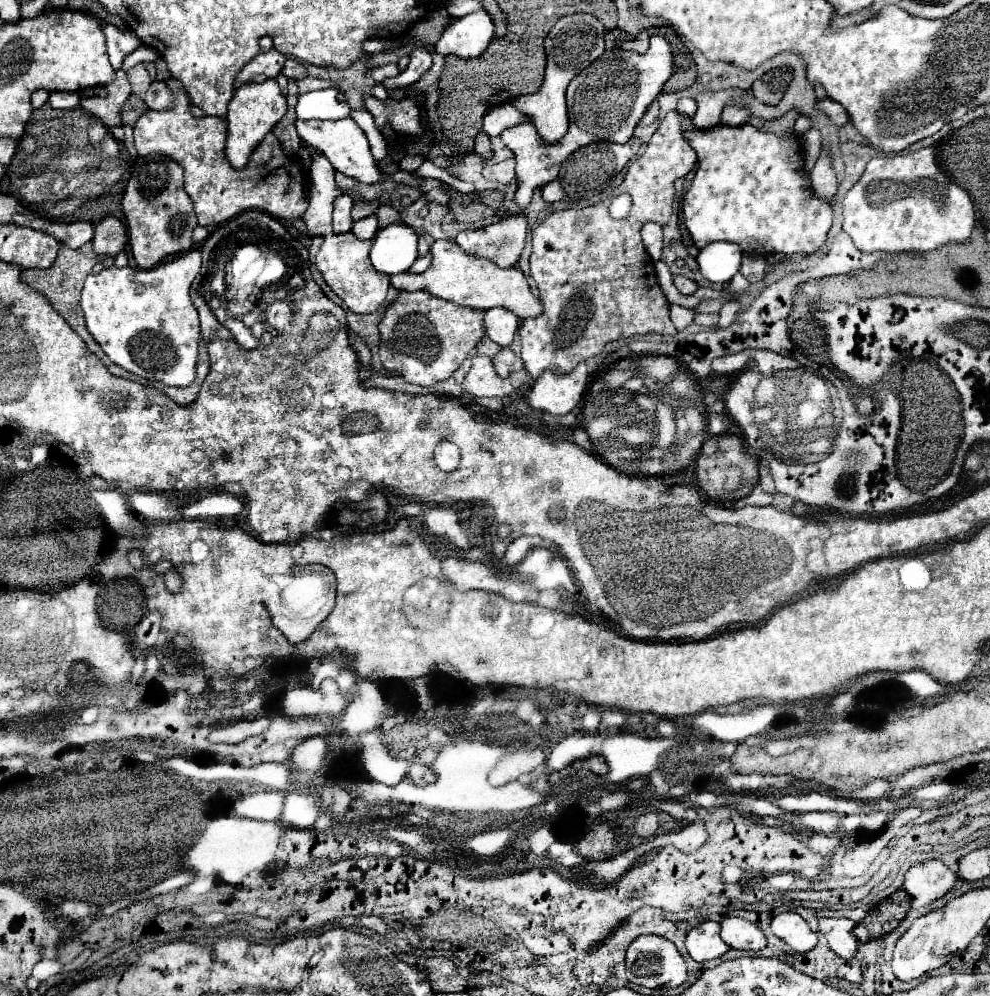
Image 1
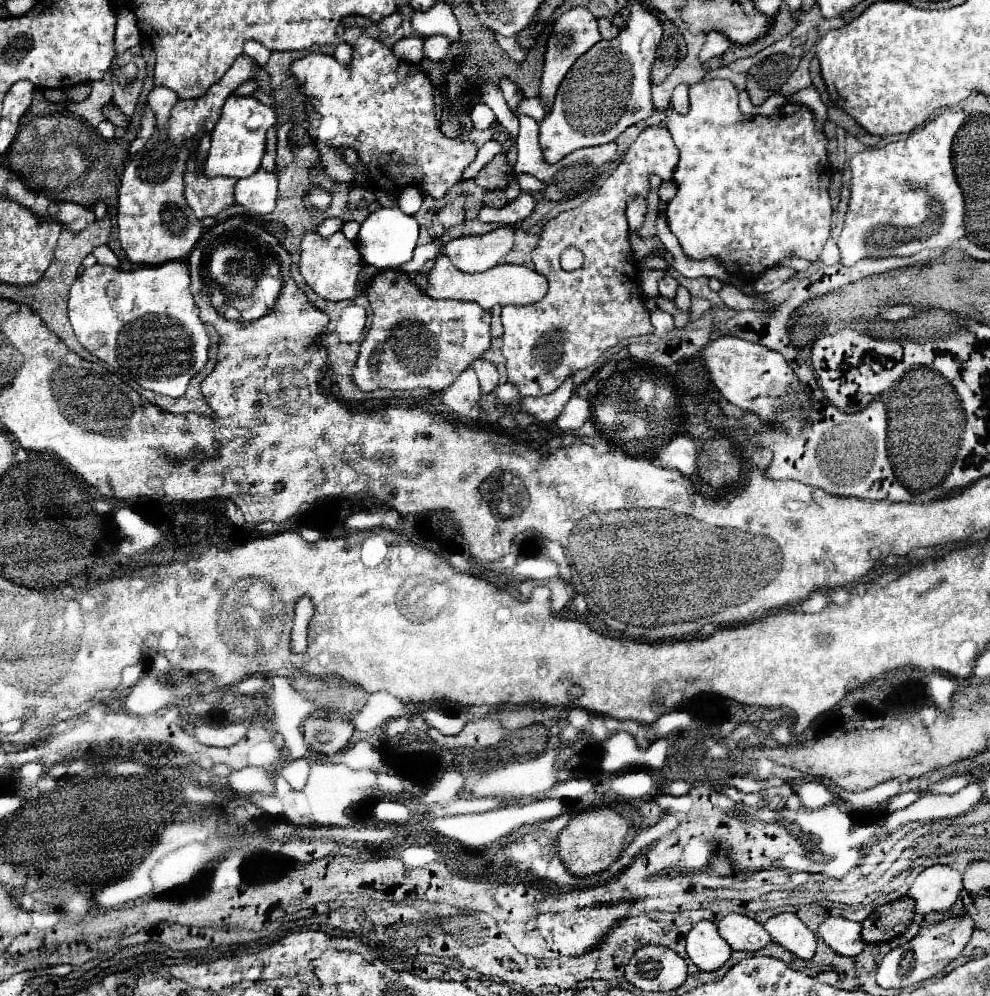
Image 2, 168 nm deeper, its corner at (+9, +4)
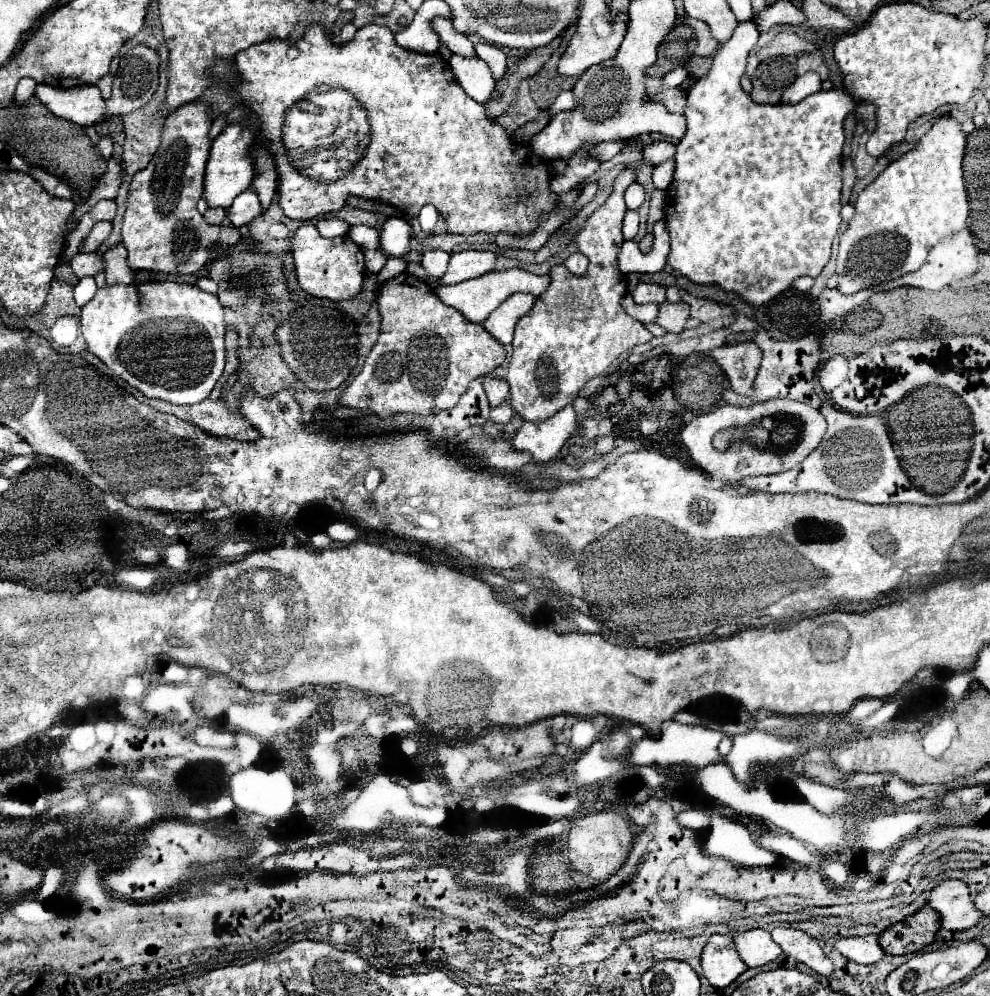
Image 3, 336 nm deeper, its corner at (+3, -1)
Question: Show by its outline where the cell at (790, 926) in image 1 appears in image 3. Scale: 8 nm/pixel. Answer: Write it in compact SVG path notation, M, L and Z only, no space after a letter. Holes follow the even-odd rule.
M776 926L772 930L772 938L782 946L784 954L788 954L794 960L806 964L816 974L822 974L822 976L832 974L832 962L824 956L818 940L812 938L810 934L806 934L804 930Z

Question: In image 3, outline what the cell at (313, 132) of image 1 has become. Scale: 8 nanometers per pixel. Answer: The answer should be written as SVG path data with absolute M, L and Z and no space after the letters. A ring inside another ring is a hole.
M240 122L226 126L222 134L214 140L210 148L210 158L206 164L206 176L204 176L204 192L210 208L216 208L216 206L228 208L232 200L252 184L254 164L256 164L254 158L250 156L254 146L252 142L256 142L256 136L248 126L242 126Z

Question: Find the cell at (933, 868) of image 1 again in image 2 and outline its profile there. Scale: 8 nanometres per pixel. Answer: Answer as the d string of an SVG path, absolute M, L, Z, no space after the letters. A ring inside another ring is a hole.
M932 865L916 877L908 897L916 901L916 913L948 913L962 889L962 873L948 865Z

